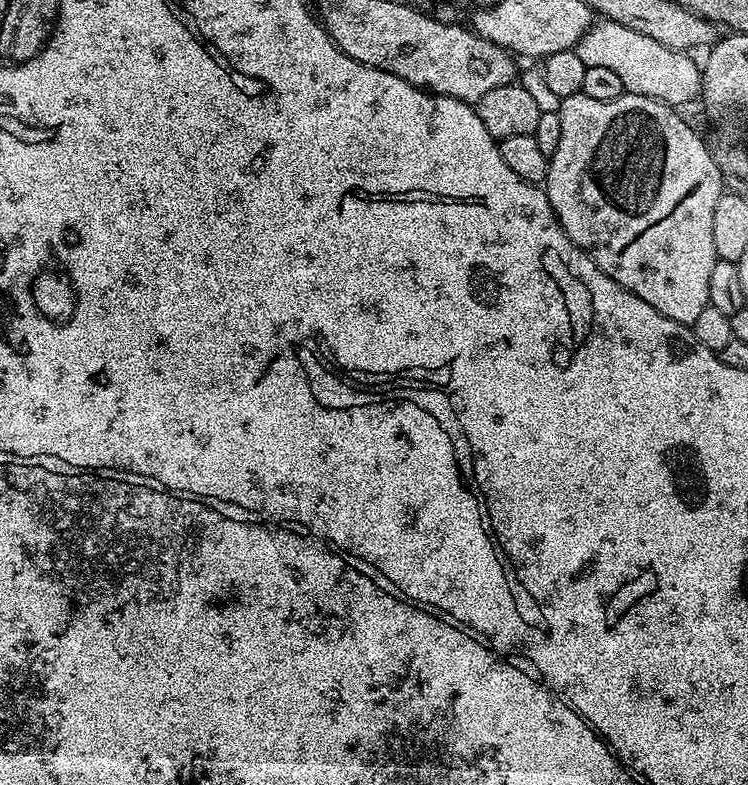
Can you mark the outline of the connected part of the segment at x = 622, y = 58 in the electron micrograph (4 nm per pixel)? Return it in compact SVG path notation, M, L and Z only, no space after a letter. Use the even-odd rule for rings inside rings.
M601 19L593 23L588 32L575 44L574 51L582 58L584 65L609 68L622 78L625 93L645 96L669 106L688 104L702 92L702 68L691 60L688 52L679 52L638 34L630 26L622 26L613 20Z

